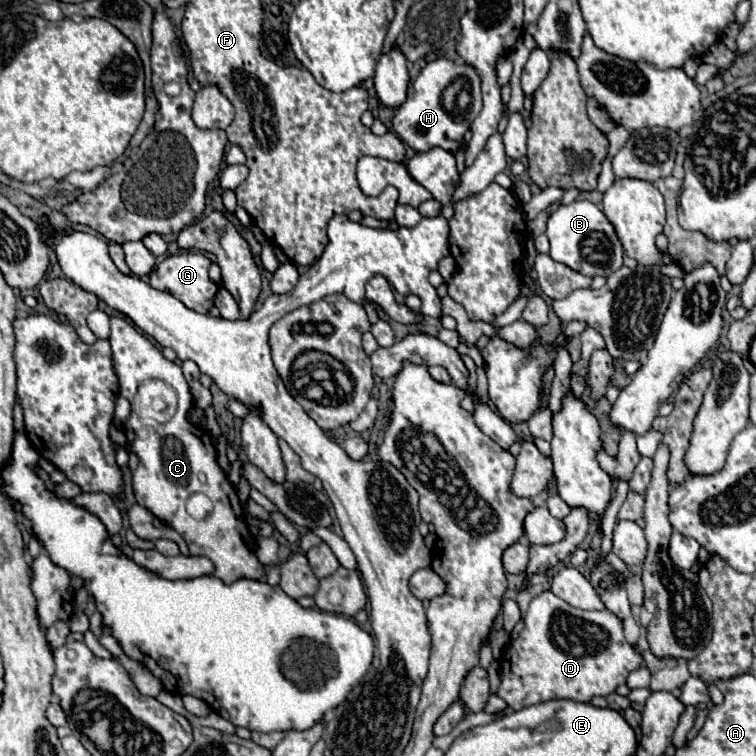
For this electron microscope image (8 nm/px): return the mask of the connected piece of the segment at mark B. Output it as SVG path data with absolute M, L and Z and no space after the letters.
M576 200L568 206L560 206L550 218L546 236L550 240L550 256L556 262L562 262L570 266L576 272L582 272L590 278L594 276L610 276L622 266L622 244L614 232L614 226L608 222L604 212L588 202L588 200Z

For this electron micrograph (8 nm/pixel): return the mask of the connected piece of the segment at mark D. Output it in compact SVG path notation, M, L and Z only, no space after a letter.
M550 590L540 594L530 602L530 610L526 614L526 626L520 638L516 638L508 654L502 658L502 682L498 688L498 696L514 710L522 710L532 704L548 702L548 700L576 700L590 702L594 696L608 696L620 684L626 682L628 674L642 664L642 656L630 646L622 632L622 622L610 610L582 610L574 608L562 598L554 596Z

